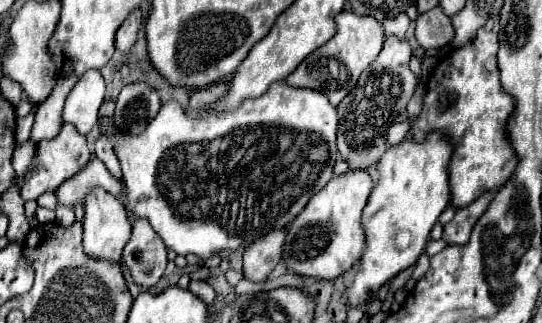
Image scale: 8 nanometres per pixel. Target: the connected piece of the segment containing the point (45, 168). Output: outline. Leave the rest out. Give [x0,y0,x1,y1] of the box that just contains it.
[21,123,91,201]

